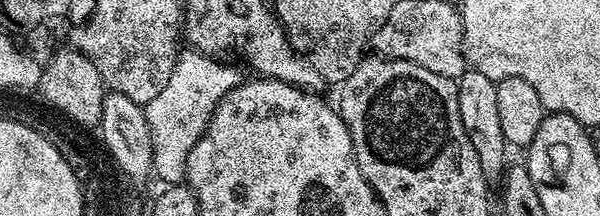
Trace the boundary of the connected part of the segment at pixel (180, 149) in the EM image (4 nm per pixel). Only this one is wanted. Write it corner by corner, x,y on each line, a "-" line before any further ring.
192,47
186,48
178,56
171,71
171,79
167,79
163,91
159,91
159,95
155,95
155,99
144,106
153,148
152,176
158,177
161,183
180,185
185,181
187,155
191,155
191,147
195,147
195,143
205,133
223,95
227,95
243,80
242,74
237,74
236,67
236,64
198,53

